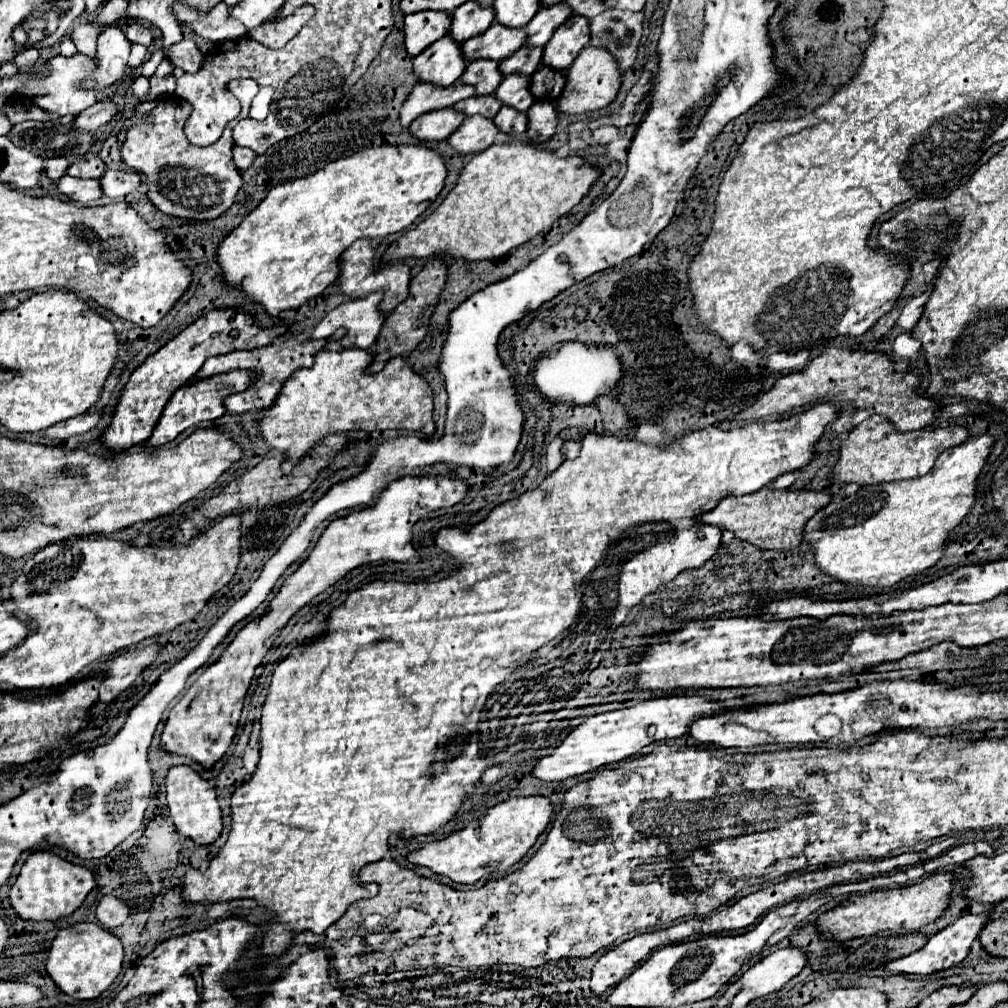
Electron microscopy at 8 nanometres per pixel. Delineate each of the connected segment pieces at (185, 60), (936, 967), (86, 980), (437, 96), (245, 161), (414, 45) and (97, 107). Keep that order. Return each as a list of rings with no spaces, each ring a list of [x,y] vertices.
[[[194,41],[174,43],[170,49],[166,49],[166,57],[174,63],[174,67],[180,67],[186,73],[196,73],[204,63],[204,55]]]
[[[962,915],[956,923],[948,925],[946,929],[938,931],[936,935],[932,935],[928,939],[928,943],[920,949],[920,951],[914,951],[910,953],[908,957],[900,957],[900,959],[894,959],[890,963],[884,965],[884,969],[888,969],[888,973],[908,973],[908,975],[930,975],[930,973],[936,973],[936,971],[944,971],[944,969],[950,969],[958,963],[962,963],[970,951],[970,945],[972,941],[980,935],[982,927],[984,927],[984,921],[986,921],[986,915]]]
[[[71,927],[58,931],[46,959],[46,971],[60,991],[72,999],[86,1001],[100,997],[118,977],[122,969],[122,943],[112,933],[98,929],[94,933],[75,932]]]
[[[460,79],[450,87],[434,87],[434,83],[418,83],[400,111],[400,123],[408,127],[422,113],[452,107],[454,103],[472,97],[474,93],[476,93],[474,87],[462,83]]]
[[[234,145],[232,151],[234,151],[234,163],[236,163],[236,167],[238,167],[240,171],[246,171],[246,169],[252,165],[254,157],[256,157],[256,153],[250,151],[248,147],[238,147],[238,145]]]
[[[420,11],[414,15],[406,15],[404,43],[410,57],[416,57],[418,53],[422,53],[438,37],[444,37],[446,27],[450,27],[450,15],[440,11]]]
[[[96,101],[96,103],[88,109],[88,115],[86,115],[86,111],[82,111],[82,113],[76,117],[74,125],[76,125],[80,131],[96,131],[98,127],[110,123],[110,121],[114,119],[116,111],[118,111],[118,105],[116,105],[116,103],[112,103],[112,101]]]

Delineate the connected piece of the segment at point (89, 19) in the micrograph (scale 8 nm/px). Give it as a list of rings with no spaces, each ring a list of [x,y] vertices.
[[[82,15],[74,21],[74,29],[70,33],[74,45],[78,47],[80,53],[94,57],[96,53],[96,39],[98,35],[106,29],[106,25],[100,25],[96,21],[96,15]]]

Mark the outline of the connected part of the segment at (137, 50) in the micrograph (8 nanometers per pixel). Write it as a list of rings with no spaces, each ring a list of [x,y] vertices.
[[[132,45],[132,53],[130,53],[128,65],[134,69],[134,67],[142,65],[144,59],[146,59],[146,47],[142,47],[142,45]]]

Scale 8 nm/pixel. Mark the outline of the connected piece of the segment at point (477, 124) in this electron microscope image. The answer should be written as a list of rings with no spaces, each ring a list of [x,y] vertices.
[[[476,115],[476,117],[466,117],[462,127],[458,127],[448,137],[448,141],[460,153],[478,153],[494,143],[498,131],[500,129],[494,125],[494,119]]]

